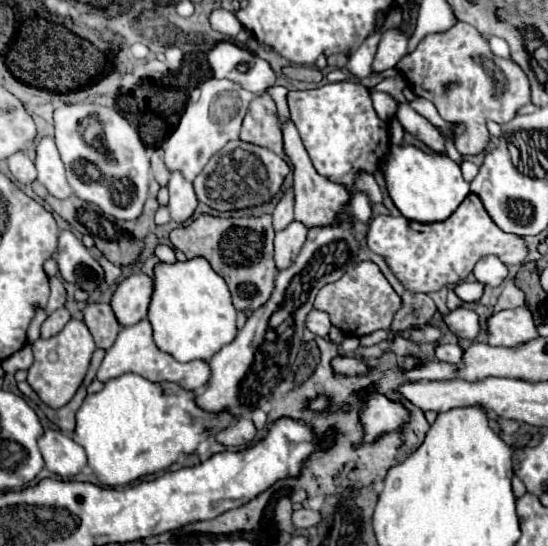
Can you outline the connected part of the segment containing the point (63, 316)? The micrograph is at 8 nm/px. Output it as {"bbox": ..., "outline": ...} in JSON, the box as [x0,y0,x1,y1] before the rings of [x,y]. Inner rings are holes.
{"bbox":[42,308,70,338],"outline":[[[58,308],[52,314],[48,314],[48,318],[42,324],[42,338],[50,338],[50,336],[58,334],[66,326],[68,320],[70,320],[70,314],[66,308]]]}

